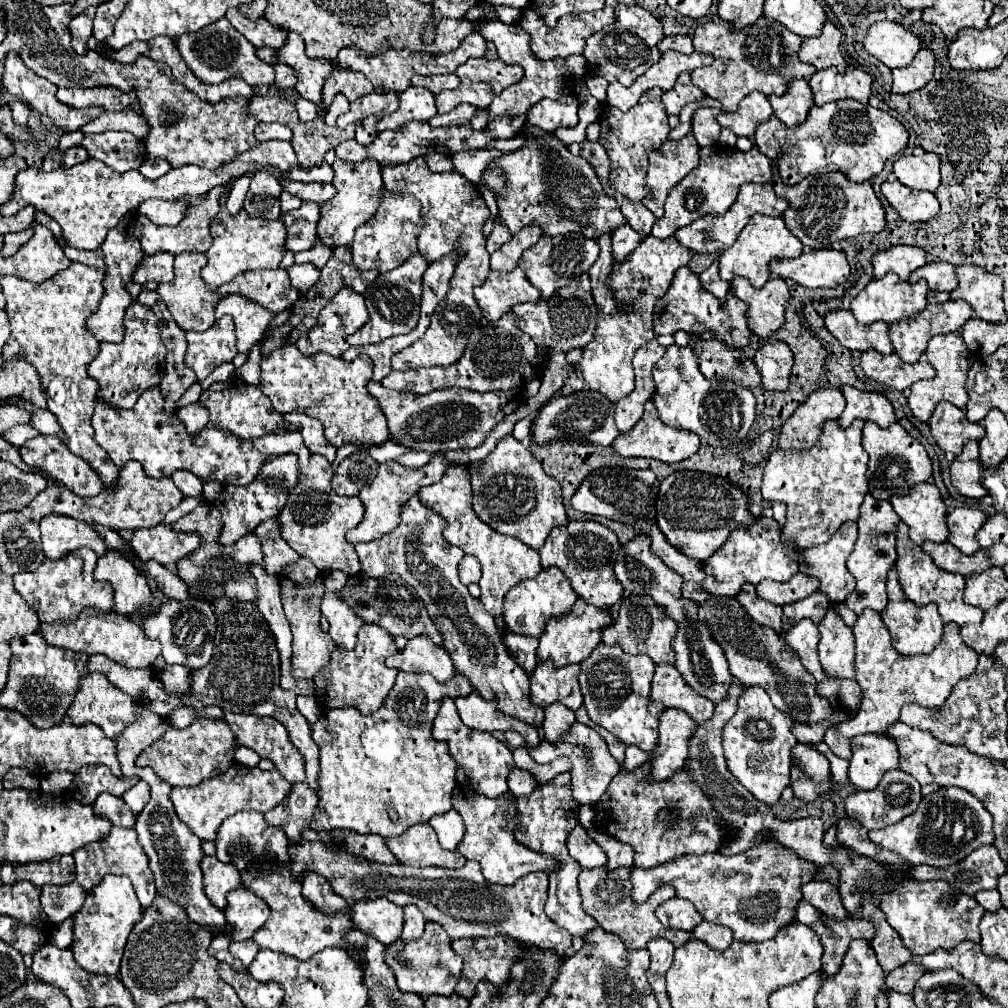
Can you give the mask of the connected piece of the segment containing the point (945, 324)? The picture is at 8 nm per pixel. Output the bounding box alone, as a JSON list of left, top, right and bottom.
[889,300,973,364]

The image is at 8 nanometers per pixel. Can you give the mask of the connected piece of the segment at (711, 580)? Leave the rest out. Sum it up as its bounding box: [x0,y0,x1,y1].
[702,518,797,596]

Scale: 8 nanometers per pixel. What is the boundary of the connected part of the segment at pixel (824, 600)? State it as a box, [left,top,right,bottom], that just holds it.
[781,592,831,634]

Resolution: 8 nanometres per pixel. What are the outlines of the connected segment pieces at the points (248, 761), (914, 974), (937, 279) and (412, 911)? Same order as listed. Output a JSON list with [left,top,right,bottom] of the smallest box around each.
[[235,746,259,768],[885,964,927,994],[907,262,957,292],[401,906,425,940]]

